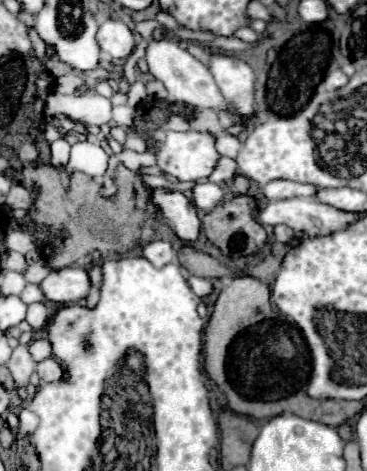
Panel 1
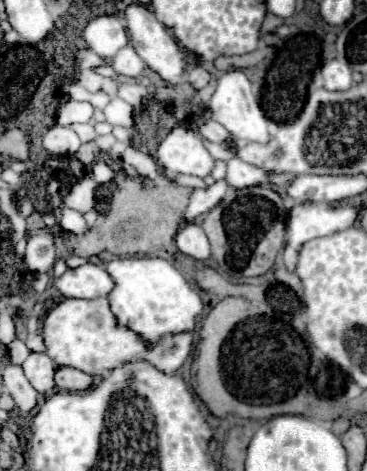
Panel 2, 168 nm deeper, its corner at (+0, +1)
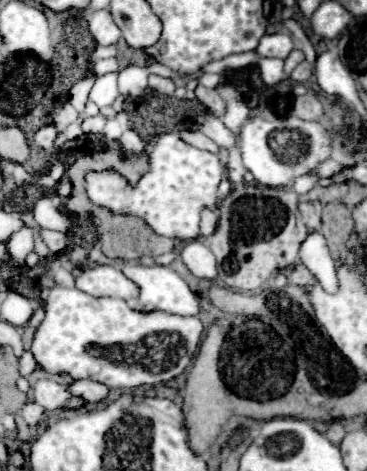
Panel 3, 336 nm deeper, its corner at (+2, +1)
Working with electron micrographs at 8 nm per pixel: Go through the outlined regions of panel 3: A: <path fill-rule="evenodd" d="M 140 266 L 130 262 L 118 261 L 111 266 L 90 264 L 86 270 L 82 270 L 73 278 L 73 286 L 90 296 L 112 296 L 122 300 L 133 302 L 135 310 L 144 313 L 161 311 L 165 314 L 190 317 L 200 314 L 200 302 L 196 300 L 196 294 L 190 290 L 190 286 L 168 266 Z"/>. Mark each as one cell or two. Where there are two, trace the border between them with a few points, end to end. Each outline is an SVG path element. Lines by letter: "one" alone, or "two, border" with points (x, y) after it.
A: two, border (116, 264), (138, 288), (133, 302)

